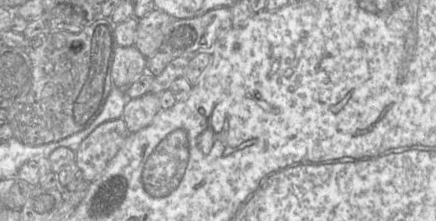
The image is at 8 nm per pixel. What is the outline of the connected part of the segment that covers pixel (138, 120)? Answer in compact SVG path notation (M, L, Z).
M147 93L141 97L127 99L122 119L129 133L135 133L148 126L161 109L159 94Z

